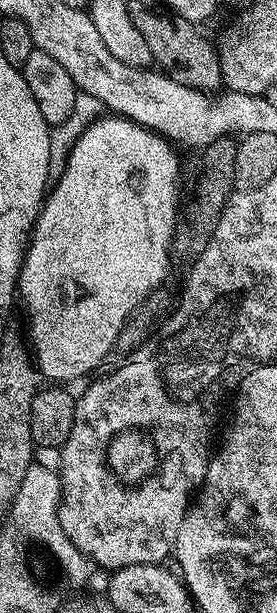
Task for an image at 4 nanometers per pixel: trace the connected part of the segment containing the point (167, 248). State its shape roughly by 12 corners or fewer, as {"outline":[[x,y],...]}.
{"outline":[[129,118],[78,137],[19,294],[35,366],[108,359],[165,278],[177,154]]}

